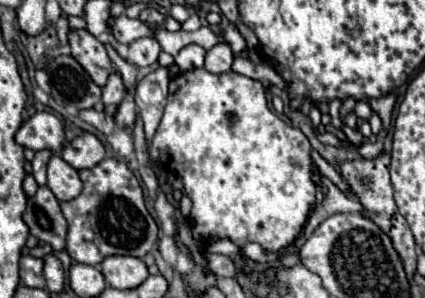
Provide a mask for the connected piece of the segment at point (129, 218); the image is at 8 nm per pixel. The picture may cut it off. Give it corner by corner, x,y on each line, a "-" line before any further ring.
102,159
94,169
78,171
84,183
82,193
72,201
62,201
60,209
68,221
66,253
76,263
98,265
108,255
144,257
158,241
158,227
144,205
138,179
120,159

